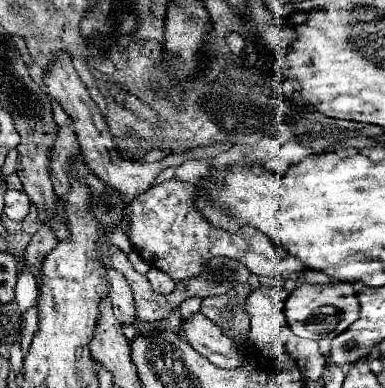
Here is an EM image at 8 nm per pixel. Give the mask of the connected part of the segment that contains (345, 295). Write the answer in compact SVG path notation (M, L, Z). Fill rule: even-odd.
M340 282L340 284L328 284L328 286L318 286L318 284L300 284L294 292L290 292L284 314L288 318L288 324L296 336L302 338L334 338L340 332L344 332L354 320L358 320L360 314L360 304L356 298L356 292L352 284Z

